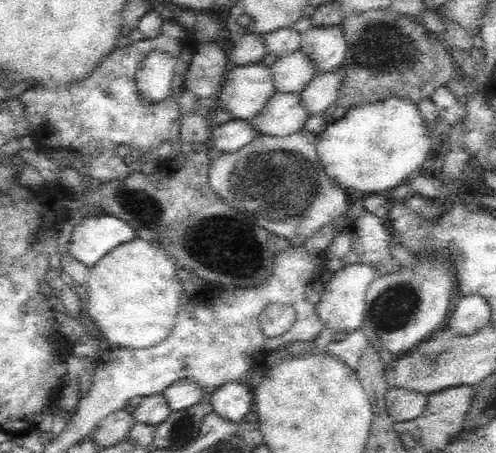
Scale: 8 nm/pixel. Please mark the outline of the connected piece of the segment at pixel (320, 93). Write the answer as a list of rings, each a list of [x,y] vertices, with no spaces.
[[[340,72],[317,75],[299,94],[300,102],[308,115],[322,115],[334,104],[342,83]]]

